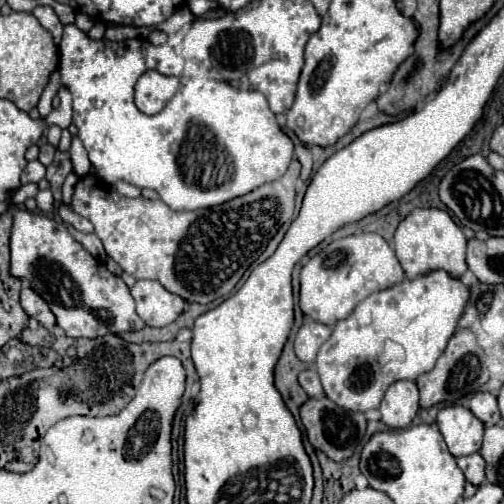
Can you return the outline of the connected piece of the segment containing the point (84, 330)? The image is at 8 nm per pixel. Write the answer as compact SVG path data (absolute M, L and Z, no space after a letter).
M20 210L14 216L10 234L10 272L26 280L56 314L58 326L72 338L98 338L104 334L122 334L142 330L144 322L134 310L134 298L120 276L114 276L90 252L78 244L64 224Z

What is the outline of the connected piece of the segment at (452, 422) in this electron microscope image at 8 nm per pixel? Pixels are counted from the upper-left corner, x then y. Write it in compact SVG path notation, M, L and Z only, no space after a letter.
M448 406L438 412L440 428L452 456L468 456L480 450L484 424L464 406Z

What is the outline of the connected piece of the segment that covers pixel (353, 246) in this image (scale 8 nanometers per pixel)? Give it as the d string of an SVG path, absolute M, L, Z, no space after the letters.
M354 234L340 240L334 240L316 256L300 272L300 308L302 312L326 326L334 326L336 322L348 318L356 304L368 298L378 290L386 290L396 286L406 278L394 248L380 234Z

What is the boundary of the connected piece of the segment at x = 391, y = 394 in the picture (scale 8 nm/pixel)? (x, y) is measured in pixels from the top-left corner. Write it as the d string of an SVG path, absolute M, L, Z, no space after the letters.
M398 380L390 384L380 404L382 422L390 428L406 428L418 412L418 388L412 380Z

